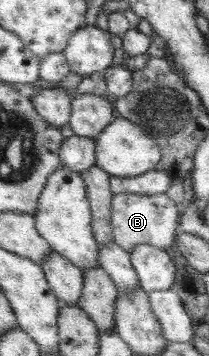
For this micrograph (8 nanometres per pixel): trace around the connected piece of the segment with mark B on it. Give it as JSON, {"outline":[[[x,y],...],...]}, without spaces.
{"outline":[[[134,193],[115,194],[112,201],[112,228],[114,240],[122,248],[125,248],[131,253],[139,244],[153,244],[160,248],[168,248],[168,246],[178,245],[177,236],[181,234],[180,212],[178,212],[178,204],[168,196],[168,194],[154,194],[154,195],[137,195]]]}

